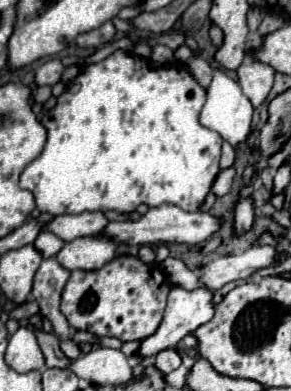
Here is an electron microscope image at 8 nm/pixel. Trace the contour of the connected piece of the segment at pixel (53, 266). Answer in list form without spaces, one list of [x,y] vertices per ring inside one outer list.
[[[55,257],[43,259],[41,267],[35,273],[33,279],[33,299],[37,299],[41,313],[53,323],[53,331],[55,337],[61,343],[61,351],[69,357],[69,359],[77,359],[79,357],[79,346],[71,339],[71,329],[69,323],[65,319],[65,315],[59,311],[59,299],[61,299],[61,291],[69,279],[69,271],[65,267],[61,267],[57,263]]]

